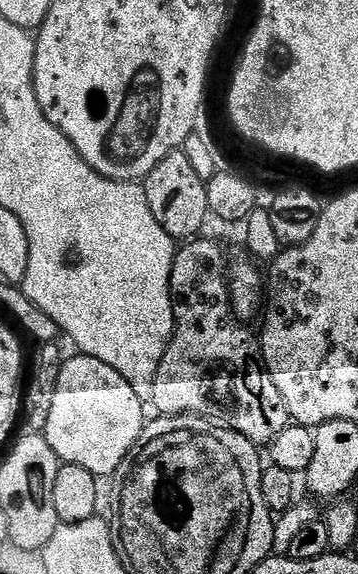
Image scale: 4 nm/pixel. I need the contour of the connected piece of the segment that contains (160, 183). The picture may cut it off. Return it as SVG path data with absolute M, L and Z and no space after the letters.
M182 149L169 153L169 157L165 157L142 180L142 185L149 201L149 209L153 209L153 217L157 217L157 225L161 225L161 229L165 229L171 239L190 241L202 232L199 230L206 225L211 215L208 184L197 177L189 157Z

